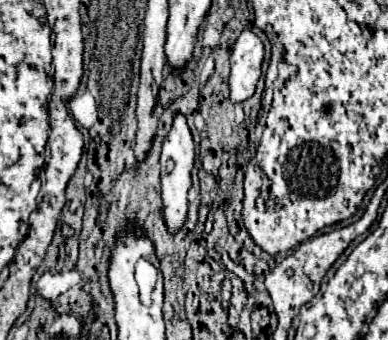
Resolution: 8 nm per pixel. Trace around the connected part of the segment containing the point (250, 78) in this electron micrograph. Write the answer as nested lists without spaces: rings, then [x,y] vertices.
[[[244,29],[236,39],[230,55],[232,71],[228,77],[228,87],[232,103],[242,103],[254,95],[256,83],[262,73],[260,71],[262,59],[264,59],[262,41],[250,29]]]

